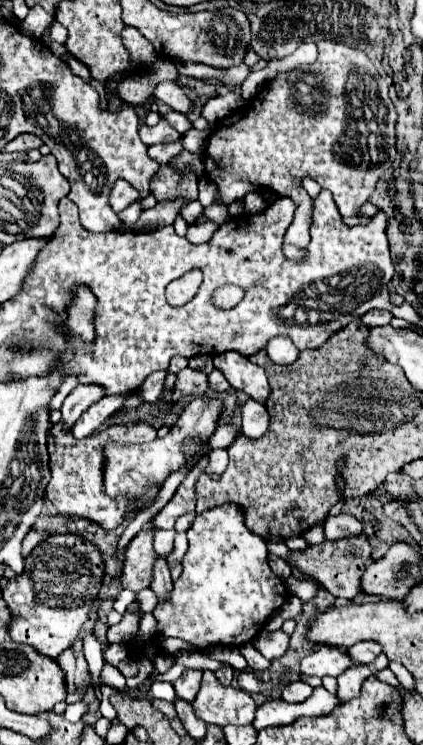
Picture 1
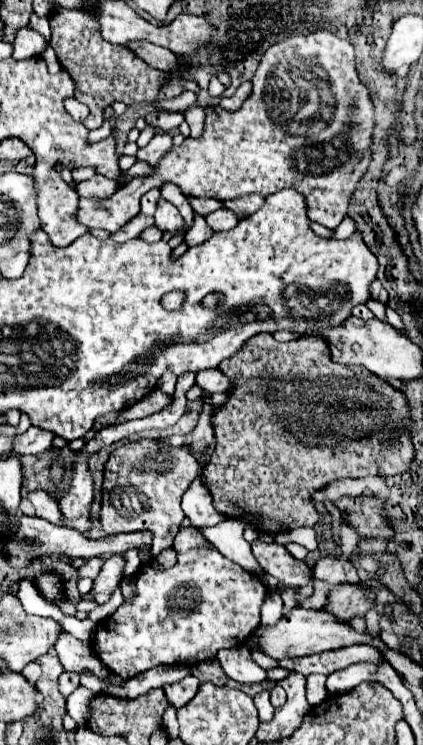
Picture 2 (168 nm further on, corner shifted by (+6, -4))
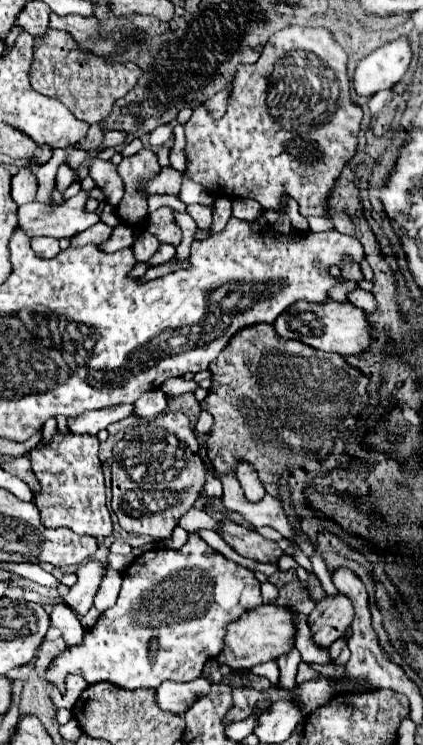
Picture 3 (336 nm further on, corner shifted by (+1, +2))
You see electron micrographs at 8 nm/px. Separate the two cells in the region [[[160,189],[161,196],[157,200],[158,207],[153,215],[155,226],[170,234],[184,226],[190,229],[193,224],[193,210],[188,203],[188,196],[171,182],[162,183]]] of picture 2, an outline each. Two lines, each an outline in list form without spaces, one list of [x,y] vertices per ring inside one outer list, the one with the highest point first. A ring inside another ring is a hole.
[[[171,182],[162,183],[160,189],[161,197],[177,207],[178,211],[182,214],[186,229],[190,229],[193,224],[193,210],[190,207],[190,203],[188,203],[188,196],[185,196],[182,190],[179,190],[179,187]]]
[[[161,196],[157,201],[158,207],[156,207],[156,211],[153,215],[156,227],[160,227],[160,229],[165,232],[174,234],[176,230],[180,230],[185,226],[182,214],[175,205],[172,205],[170,201],[163,199]]]

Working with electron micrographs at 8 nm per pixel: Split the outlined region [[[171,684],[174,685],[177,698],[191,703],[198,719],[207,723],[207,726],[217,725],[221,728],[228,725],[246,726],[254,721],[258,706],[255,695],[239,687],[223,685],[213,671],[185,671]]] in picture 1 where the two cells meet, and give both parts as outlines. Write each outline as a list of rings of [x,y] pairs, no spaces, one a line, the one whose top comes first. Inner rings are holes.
[[[189,670],[173,681],[171,684],[174,685],[177,698],[192,704],[199,692],[202,674],[201,671]]]
[[[203,671],[201,686],[191,704],[198,719],[207,726],[246,726],[254,721],[255,695],[230,685],[223,685],[213,671]]]

